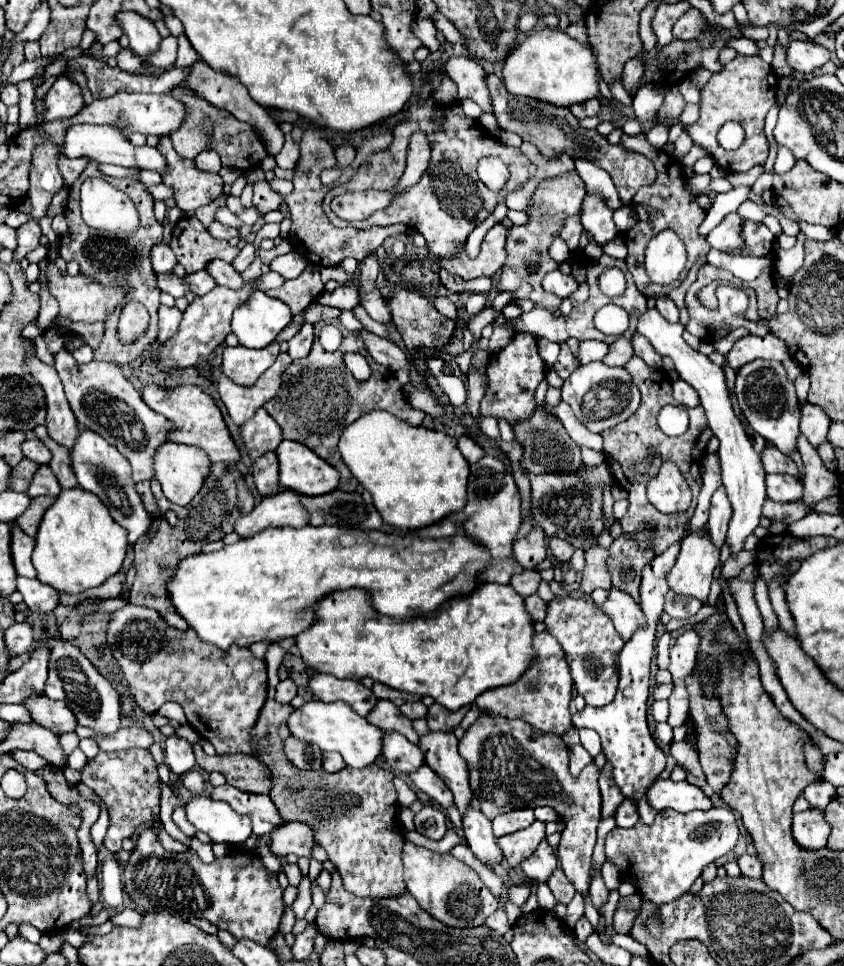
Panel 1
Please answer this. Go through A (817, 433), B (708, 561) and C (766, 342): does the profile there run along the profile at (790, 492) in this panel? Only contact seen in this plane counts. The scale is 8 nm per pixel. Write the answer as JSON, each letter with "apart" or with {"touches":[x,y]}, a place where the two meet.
{"A":"apart","B":"apart","C":"apart"}

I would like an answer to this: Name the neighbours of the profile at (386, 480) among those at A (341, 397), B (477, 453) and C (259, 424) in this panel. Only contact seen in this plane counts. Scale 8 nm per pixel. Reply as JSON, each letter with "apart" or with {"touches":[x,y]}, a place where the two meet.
{"A":{"touches":[360,418]},"B":{"touches":[461,453]},"C":"apart"}

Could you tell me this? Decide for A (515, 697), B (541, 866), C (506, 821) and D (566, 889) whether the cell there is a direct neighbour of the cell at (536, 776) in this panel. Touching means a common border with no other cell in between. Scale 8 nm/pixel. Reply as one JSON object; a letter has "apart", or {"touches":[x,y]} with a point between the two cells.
{"A":{"touches":[523,720]},"B":{"touches":[557,858]},"C":{"touches":[512,810]},"D":{"touches":[567,877]}}

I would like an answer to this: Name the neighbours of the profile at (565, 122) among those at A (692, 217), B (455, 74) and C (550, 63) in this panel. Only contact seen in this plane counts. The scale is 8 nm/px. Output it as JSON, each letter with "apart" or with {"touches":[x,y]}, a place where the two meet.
{"A":{"touches":[650,161]},"B":{"touches":[489,92]},"C":{"touches":[531,98]}}

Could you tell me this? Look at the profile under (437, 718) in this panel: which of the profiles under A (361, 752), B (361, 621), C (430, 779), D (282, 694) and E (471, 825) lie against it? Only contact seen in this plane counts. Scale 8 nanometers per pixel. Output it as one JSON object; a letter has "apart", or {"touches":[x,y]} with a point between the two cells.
{"A":"apart","B":{"touches":[448,708]},"C":"apart","D":"apart","E":"apart"}

